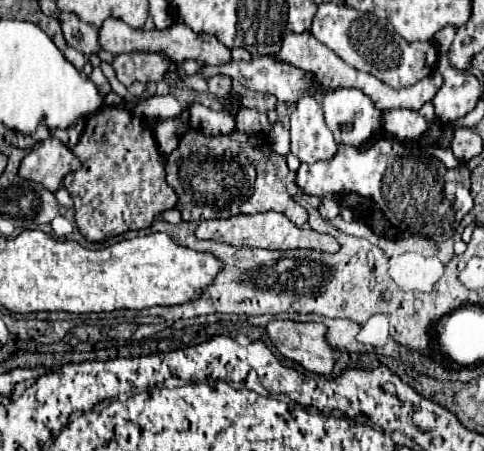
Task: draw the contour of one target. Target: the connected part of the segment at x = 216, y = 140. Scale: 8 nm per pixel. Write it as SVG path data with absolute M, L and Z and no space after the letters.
M187 131L175 151L165 161L167 183L177 193L175 209L185 221L203 219L227 219L239 213L285 213L291 223L303 227L307 223L307 211L293 201L287 185L295 181L295 173L289 171L285 157L277 155L267 139L267 145L259 143L251 135L235 131L231 135L207 137L201 131Z

